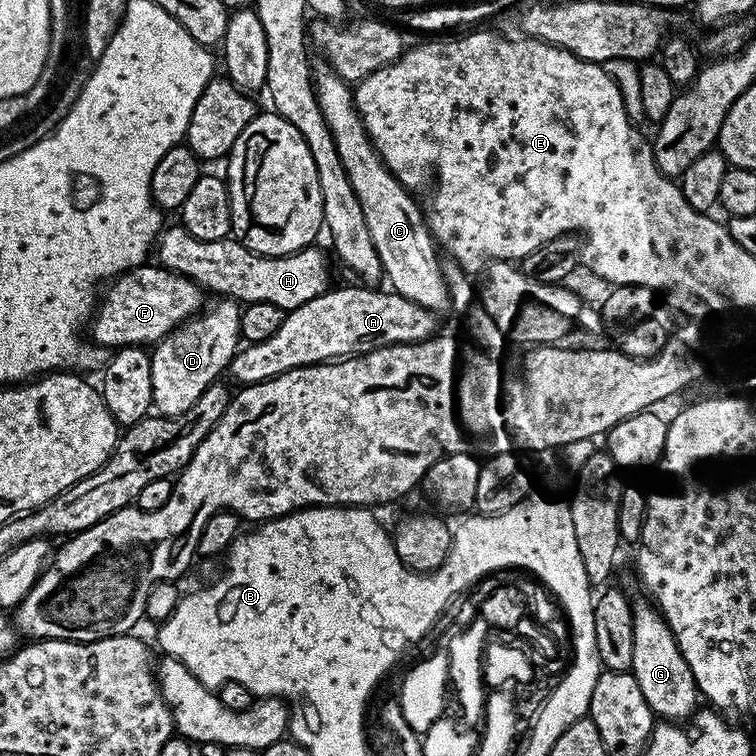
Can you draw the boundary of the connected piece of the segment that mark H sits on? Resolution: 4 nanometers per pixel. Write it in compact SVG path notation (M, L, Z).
M183 226L175 227L165 227L158 237L159 263L163 267L169 268L171 272L177 272L190 278L195 284L200 285L201 289L207 290L209 293L211 293L210 291L217 292L217 297L231 298L244 304L270 302L279 308L291 310L310 302L310 298L318 298L330 287L328 260L316 249L316 246L292 252L289 256L259 256L258 253L251 252L245 244L241 244L235 238L206 242L202 238L194 238L194 234L190 234Z

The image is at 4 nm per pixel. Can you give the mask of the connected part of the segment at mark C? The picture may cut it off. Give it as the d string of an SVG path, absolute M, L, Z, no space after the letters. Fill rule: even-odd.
M324 70L321 76L319 73L314 83L318 106L322 108L326 126L330 126L330 134L334 134L338 158L342 158L342 166L348 171L350 186L354 186L354 194L358 194L358 202L362 202L362 214L366 214L366 226L370 226L370 238L374 238L374 250L378 250L387 283L392 283L389 284L391 291L410 298L410 302L418 302L418 306L431 312L447 313L450 305L448 287L440 269L442 256L428 229L425 213L422 208L420 212L412 197L415 195L396 179L372 145L356 109L350 84L331 70Z

